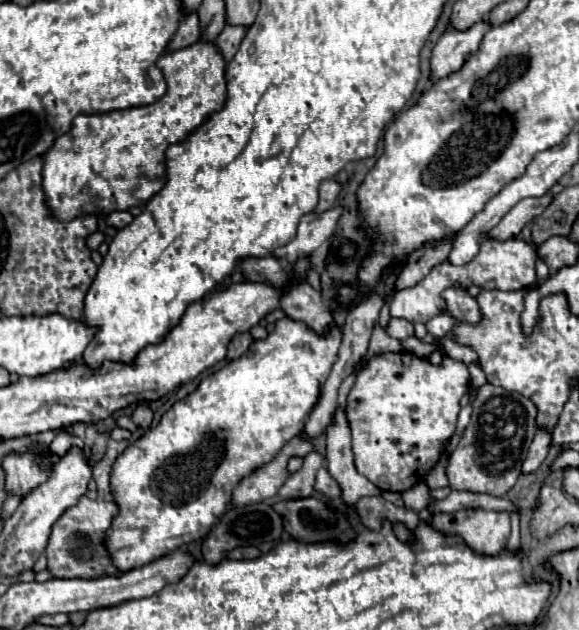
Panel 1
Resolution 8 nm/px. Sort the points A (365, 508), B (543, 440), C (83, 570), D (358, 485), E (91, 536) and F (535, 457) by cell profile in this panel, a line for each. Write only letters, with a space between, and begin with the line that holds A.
A
B F
C E
D

